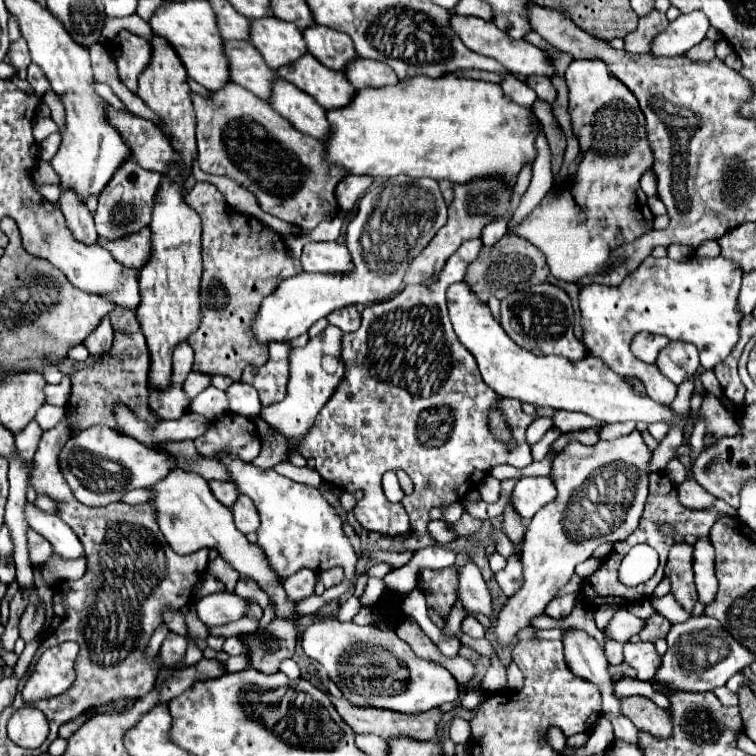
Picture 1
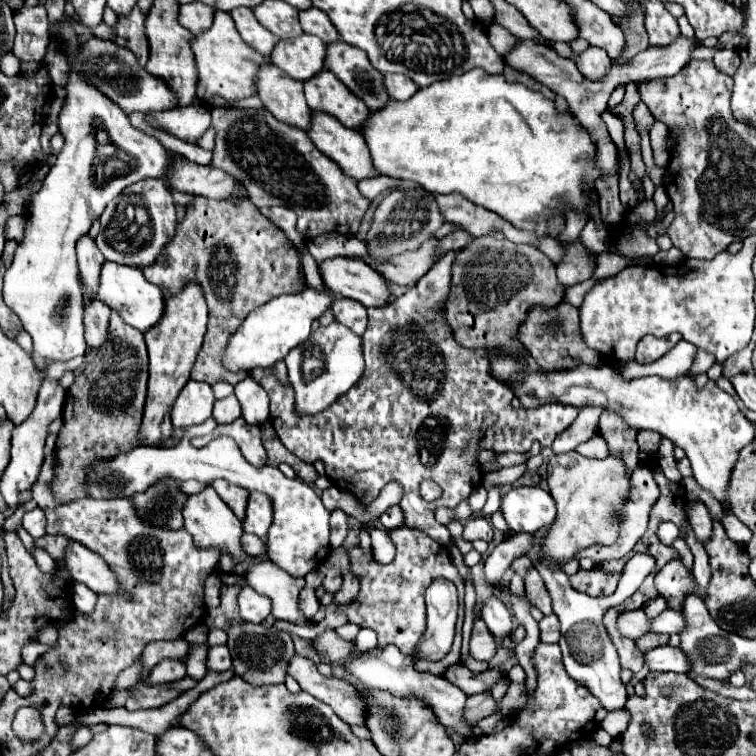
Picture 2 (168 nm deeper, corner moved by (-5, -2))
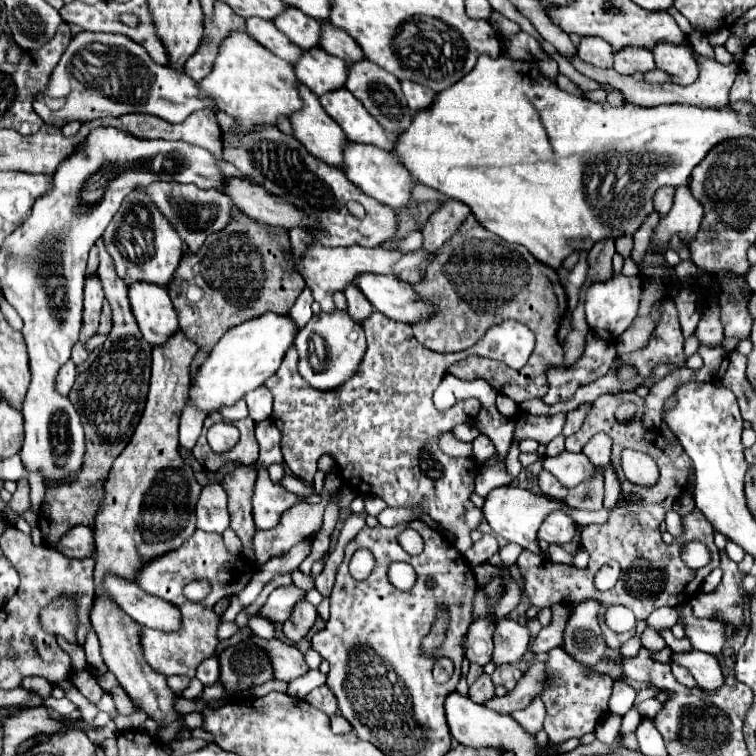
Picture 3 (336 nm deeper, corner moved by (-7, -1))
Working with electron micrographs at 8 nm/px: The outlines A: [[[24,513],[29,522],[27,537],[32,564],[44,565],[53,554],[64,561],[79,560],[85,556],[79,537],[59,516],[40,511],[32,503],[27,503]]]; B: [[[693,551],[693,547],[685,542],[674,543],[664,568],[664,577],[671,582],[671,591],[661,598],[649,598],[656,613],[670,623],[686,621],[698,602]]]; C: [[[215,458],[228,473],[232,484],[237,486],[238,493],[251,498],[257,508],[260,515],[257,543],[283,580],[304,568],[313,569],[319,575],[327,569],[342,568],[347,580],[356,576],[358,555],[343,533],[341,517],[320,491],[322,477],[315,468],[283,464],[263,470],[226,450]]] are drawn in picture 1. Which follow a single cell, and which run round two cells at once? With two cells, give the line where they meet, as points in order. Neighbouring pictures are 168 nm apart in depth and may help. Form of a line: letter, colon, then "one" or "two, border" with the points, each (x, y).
A: two, border (29, 528), (38, 532), (50, 544), (54, 553)
B: two, border (670, 591), (674, 600), (686, 612), (690, 613)
C: two, border (275, 468), (283, 476), (308, 486), (319, 488)

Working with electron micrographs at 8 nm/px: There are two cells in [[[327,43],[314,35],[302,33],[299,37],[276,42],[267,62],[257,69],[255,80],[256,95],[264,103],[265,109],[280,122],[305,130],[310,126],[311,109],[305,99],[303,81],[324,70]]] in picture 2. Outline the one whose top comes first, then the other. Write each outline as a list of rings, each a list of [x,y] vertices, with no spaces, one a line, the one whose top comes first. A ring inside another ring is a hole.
[[[302,33],[299,37],[276,42],[268,59],[284,74],[303,82],[324,70],[326,56],[327,43]]]
[[[268,59],[257,69],[255,87],[255,94],[265,109],[278,121],[302,130],[308,129],[311,109],[305,99],[303,82],[284,74]]]

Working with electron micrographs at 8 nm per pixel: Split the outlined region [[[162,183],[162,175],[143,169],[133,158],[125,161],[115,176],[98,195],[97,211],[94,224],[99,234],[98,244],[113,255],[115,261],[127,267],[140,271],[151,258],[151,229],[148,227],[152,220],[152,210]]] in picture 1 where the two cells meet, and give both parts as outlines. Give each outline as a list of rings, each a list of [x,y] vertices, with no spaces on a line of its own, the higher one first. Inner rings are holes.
[[[133,158],[125,161],[115,176],[98,195],[97,211],[94,215],[94,224],[99,238],[107,241],[122,240],[132,233],[142,232],[142,229],[151,224],[152,210],[162,183],[162,175],[143,169]]]
[[[147,226],[142,232],[113,242],[98,238],[98,244],[105,246],[118,263],[140,271],[151,258],[151,229]]]

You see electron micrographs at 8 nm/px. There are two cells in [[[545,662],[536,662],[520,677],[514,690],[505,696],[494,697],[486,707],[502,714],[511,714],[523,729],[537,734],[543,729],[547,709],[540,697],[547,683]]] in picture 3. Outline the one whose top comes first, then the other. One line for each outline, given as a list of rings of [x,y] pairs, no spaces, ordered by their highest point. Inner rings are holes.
[[[536,662],[520,677],[514,690],[508,691],[505,696],[492,698],[486,702],[486,707],[502,714],[512,714],[517,710],[523,710],[534,698],[542,696],[547,679],[545,662]]]
[[[539,697],[534,698],[531,704],[523,710],[513,712],[511,716],[514,717],[514,720],[516,720],[523,729],[535,735],[543,729],[546,711],[547,709],[545,709],[543,700]]]

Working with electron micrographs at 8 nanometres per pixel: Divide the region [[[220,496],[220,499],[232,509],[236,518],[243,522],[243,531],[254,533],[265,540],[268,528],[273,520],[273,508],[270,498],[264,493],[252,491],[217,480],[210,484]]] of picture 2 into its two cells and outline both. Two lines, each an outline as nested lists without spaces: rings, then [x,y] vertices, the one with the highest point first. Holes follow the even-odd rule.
[[[217,480],[210,485],[216,490],[220,499],[228,505],[229,509],[232,509],[236,518],[243,522],[243,519],[245,519],[249,491],[223,480]]]
[[[249,492],[245,519],[243,519],[243,531],[254,533],[254,535],[265,540],[272,520],[273,508],[270,498],[264,493]]]

